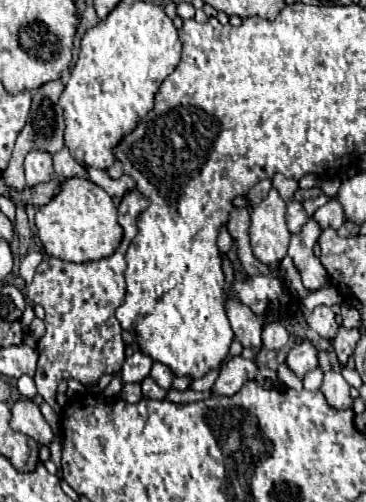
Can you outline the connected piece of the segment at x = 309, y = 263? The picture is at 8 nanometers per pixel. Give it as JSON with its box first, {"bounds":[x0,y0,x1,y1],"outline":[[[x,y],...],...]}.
{"bounds":[288,218,328,290],"outline":[[[310,218],[298,234],[292,236],[288,256],[294,260],[296,270],[302,276],[302,284],[306,290],[322,288],[328,282],[326,268],[322,266],[320,258],[314,256],[314,244],[318,242],[320,226]]]}

